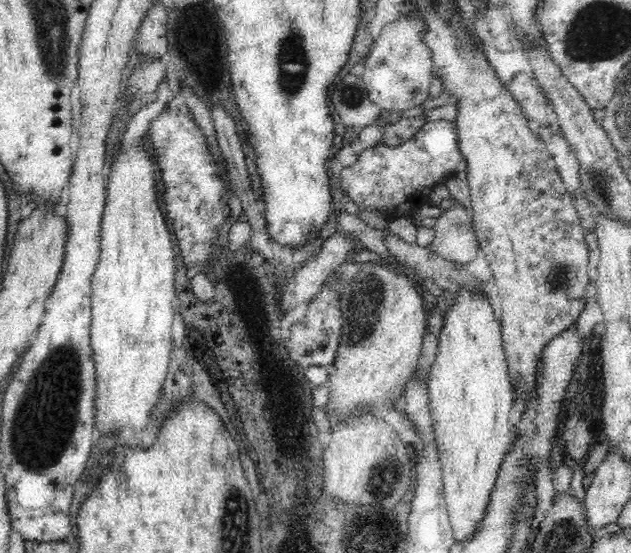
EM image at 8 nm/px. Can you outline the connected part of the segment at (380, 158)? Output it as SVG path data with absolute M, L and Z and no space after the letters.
M447 119L427 121L411 140L407 140L403 144L398 146L375 145L373 148L363 150L358 155L355 164L341 170L340 188L350 196L350 200L359 207L362 213L364 211L370 213L371 210L376 209L386 222L413 213L418 207L417 202L425 197L427 191L437 183L445 182L453 175L461 159L463 159L463 155L461 155L456 122Z

